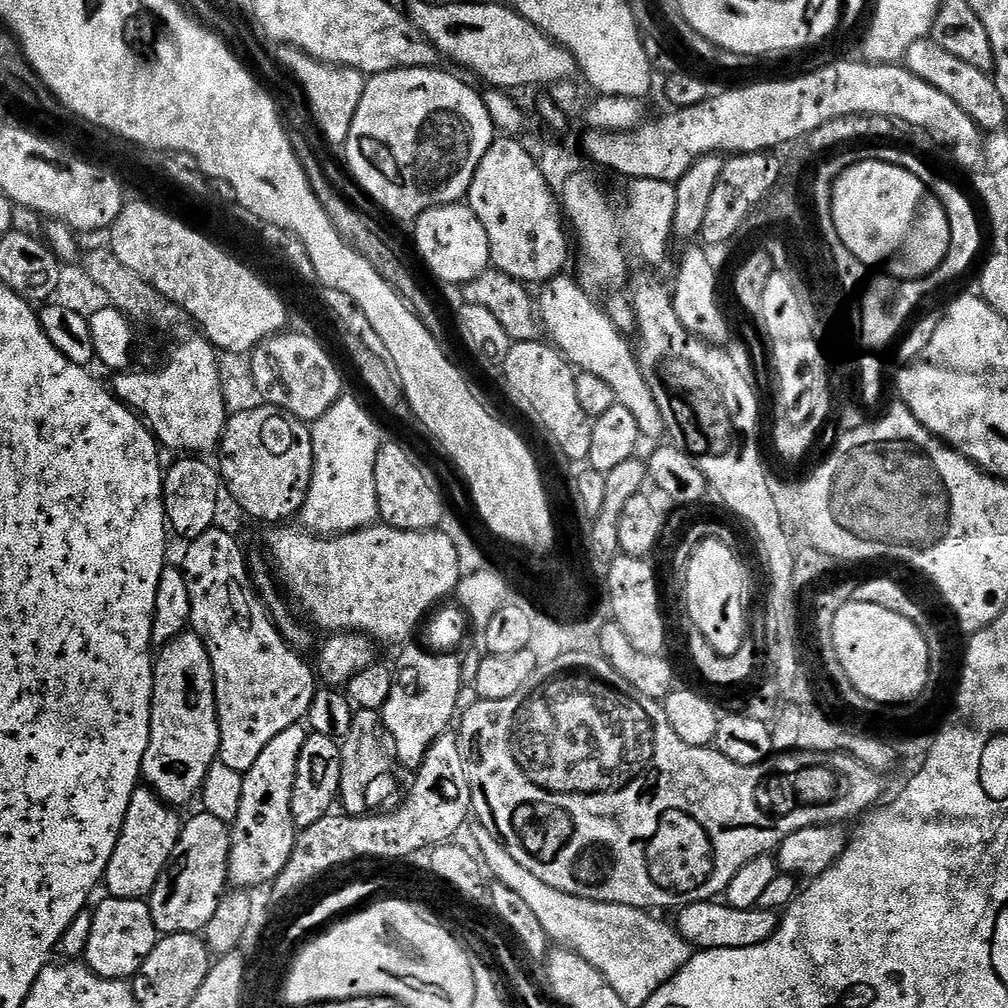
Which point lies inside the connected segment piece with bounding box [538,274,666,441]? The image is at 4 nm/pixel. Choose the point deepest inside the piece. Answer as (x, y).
(581, 330)

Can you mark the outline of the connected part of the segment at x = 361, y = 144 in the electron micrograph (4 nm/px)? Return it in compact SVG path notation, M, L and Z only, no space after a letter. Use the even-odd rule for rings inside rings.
M439 67L430 68L396 68L392 72L383 72L377 76L367 77L362 102L358 102L358 110L354 110L354 122L350 122L350 134L347 144L343 145L342 152L348 155L348 168L354 179L360 183L360 188L376 204L381 204L396 220L415 222L417 218L432 208L441 208L447 204L459 204L465 199L470 190L470 182L474 178L474 170L478 162L490 150L492 141L497 139L498 129L492 125L490 114L484 105L484 97L475 92L464 80L451 76L448 72L439 72Z

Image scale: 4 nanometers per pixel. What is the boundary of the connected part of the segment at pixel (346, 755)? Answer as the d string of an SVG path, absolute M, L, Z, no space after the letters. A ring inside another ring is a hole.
M357 711L353 715L349 733L340 744L338 800L341 805L344 803L343 811L349 816L366 816L373 810L391 805L391 800L401 795L400 772L402 768L396 759L394 738L386 730L383 715L380 712Z

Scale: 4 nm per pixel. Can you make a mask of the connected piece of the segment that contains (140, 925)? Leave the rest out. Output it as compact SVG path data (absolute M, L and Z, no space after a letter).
M108 896L97 906L96 913L92 916L82 960L91 972L102 978L128 982L140 971L146 958L150 958L157 939L158 933L147 899L131 900Z

